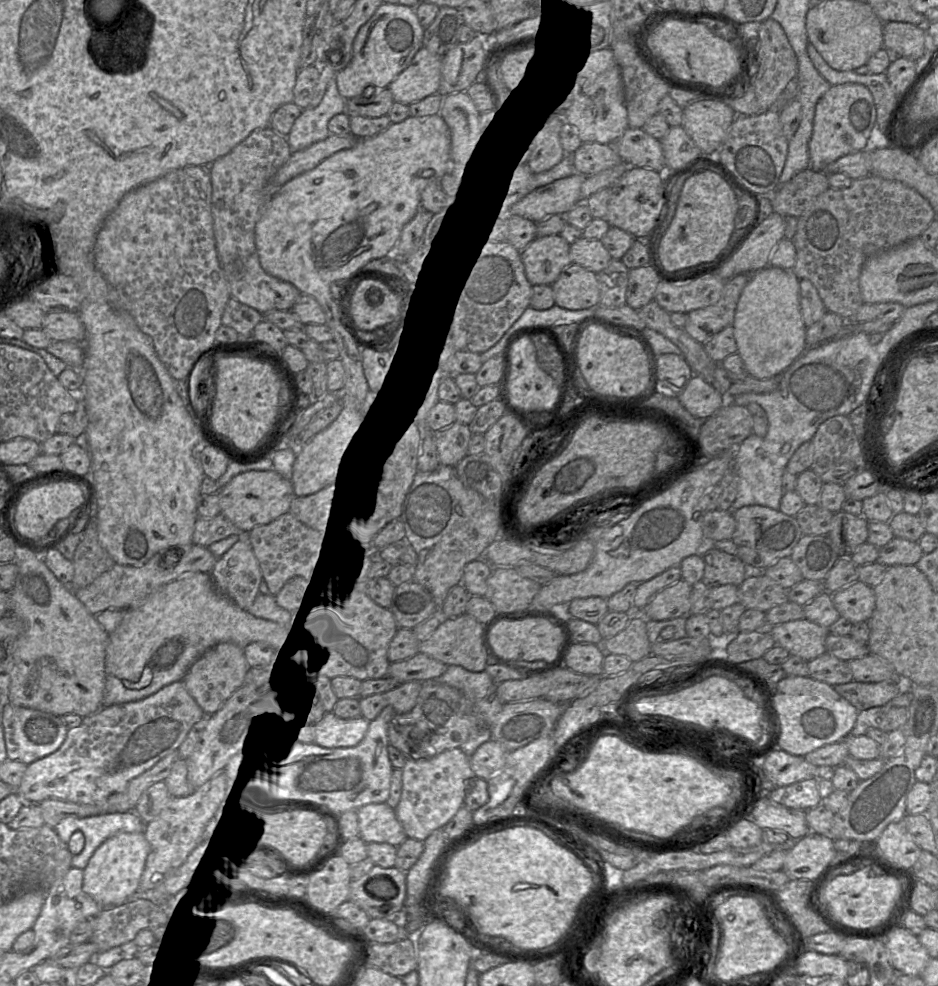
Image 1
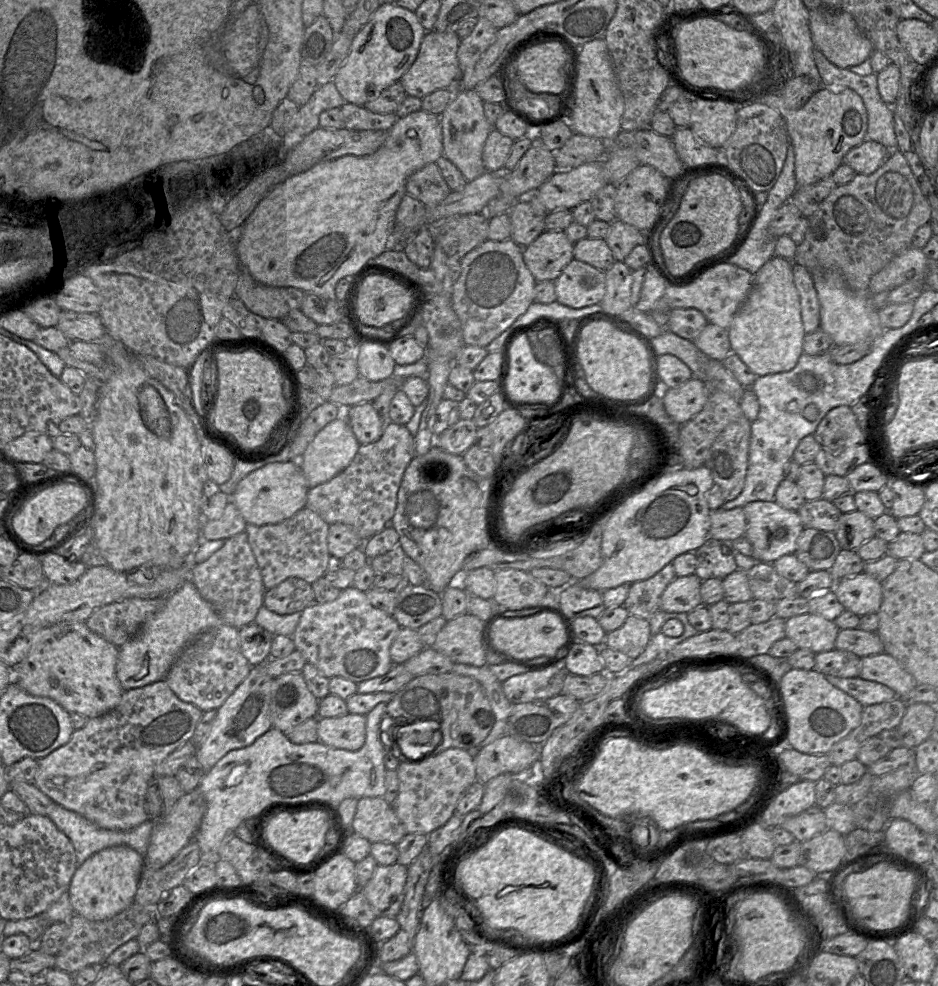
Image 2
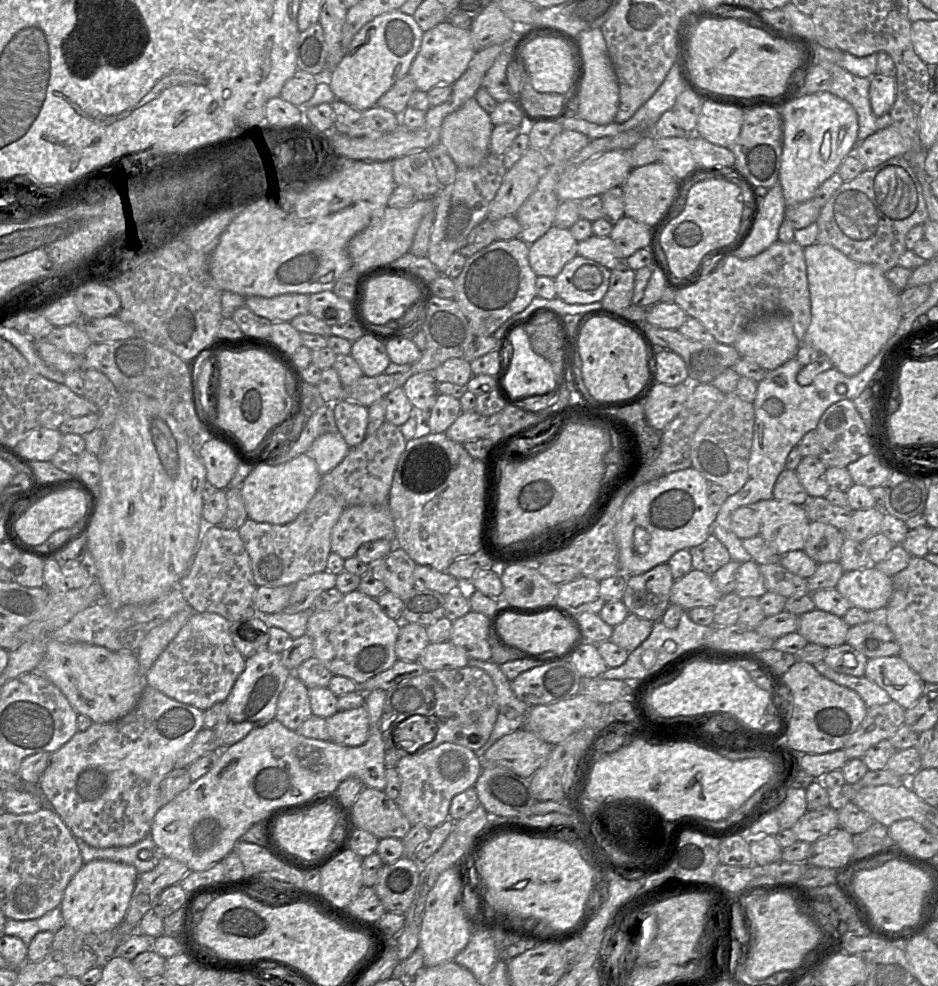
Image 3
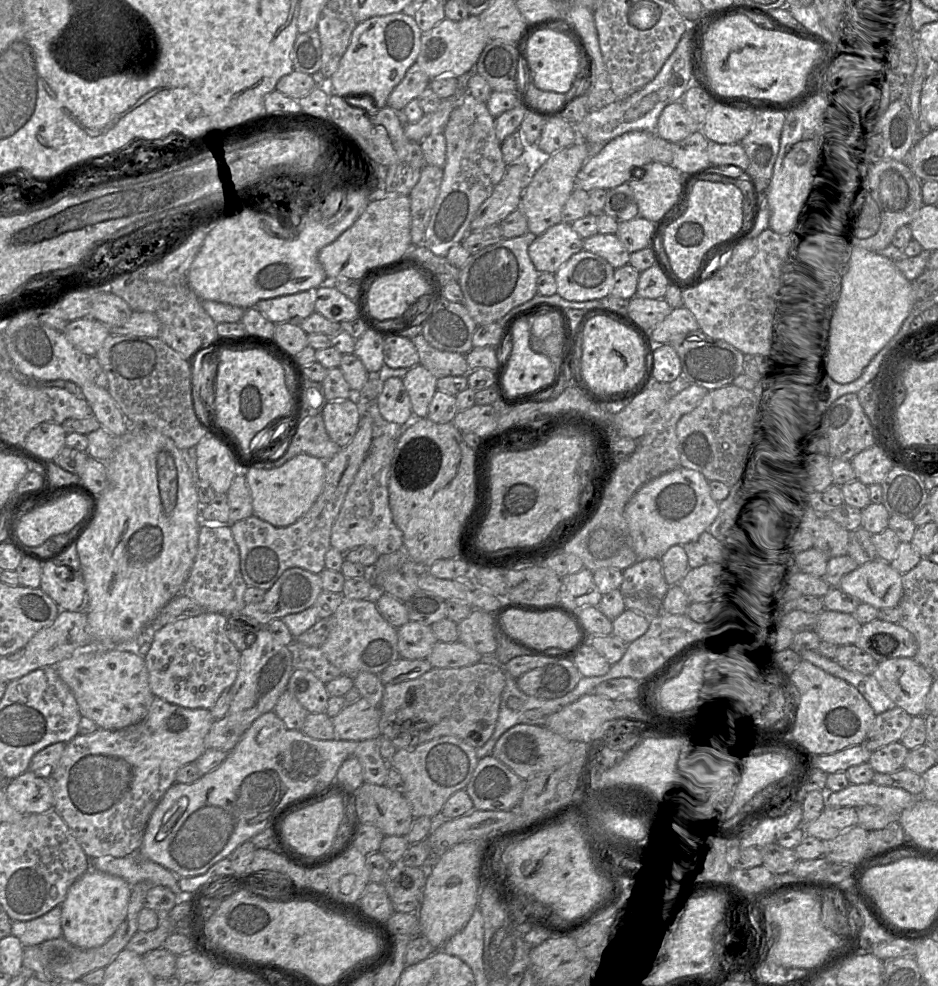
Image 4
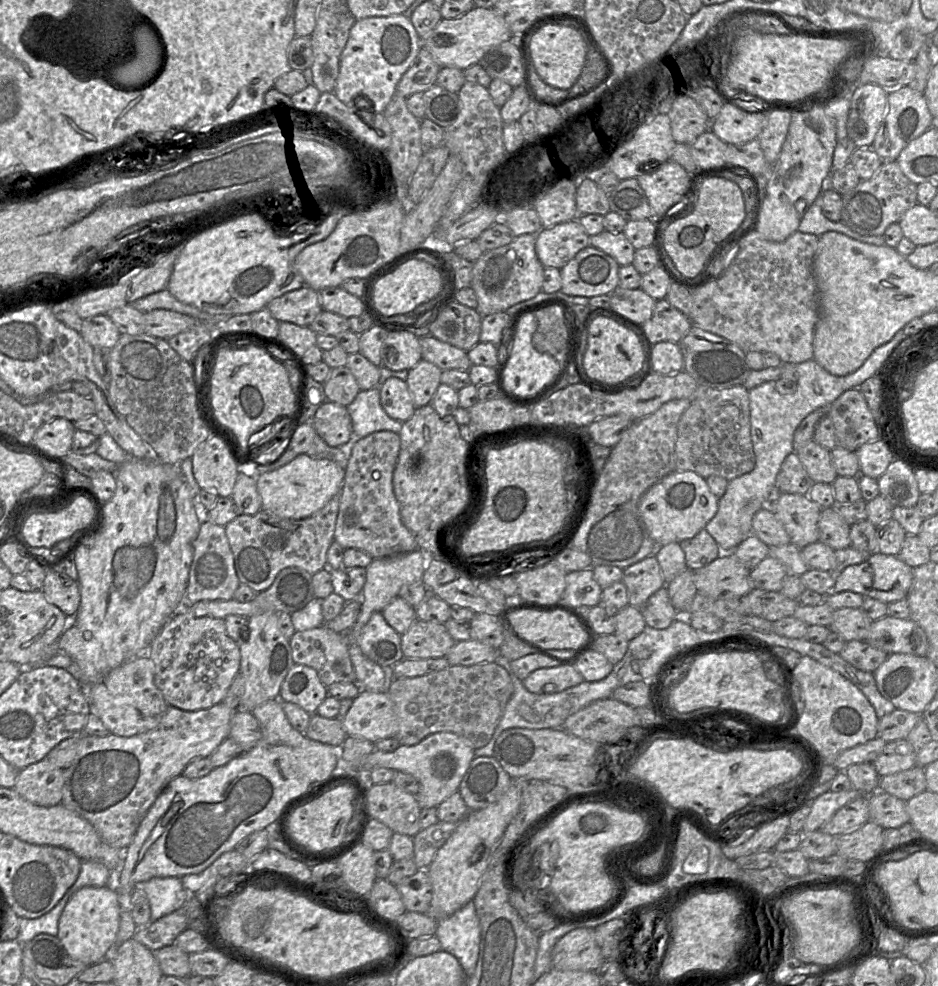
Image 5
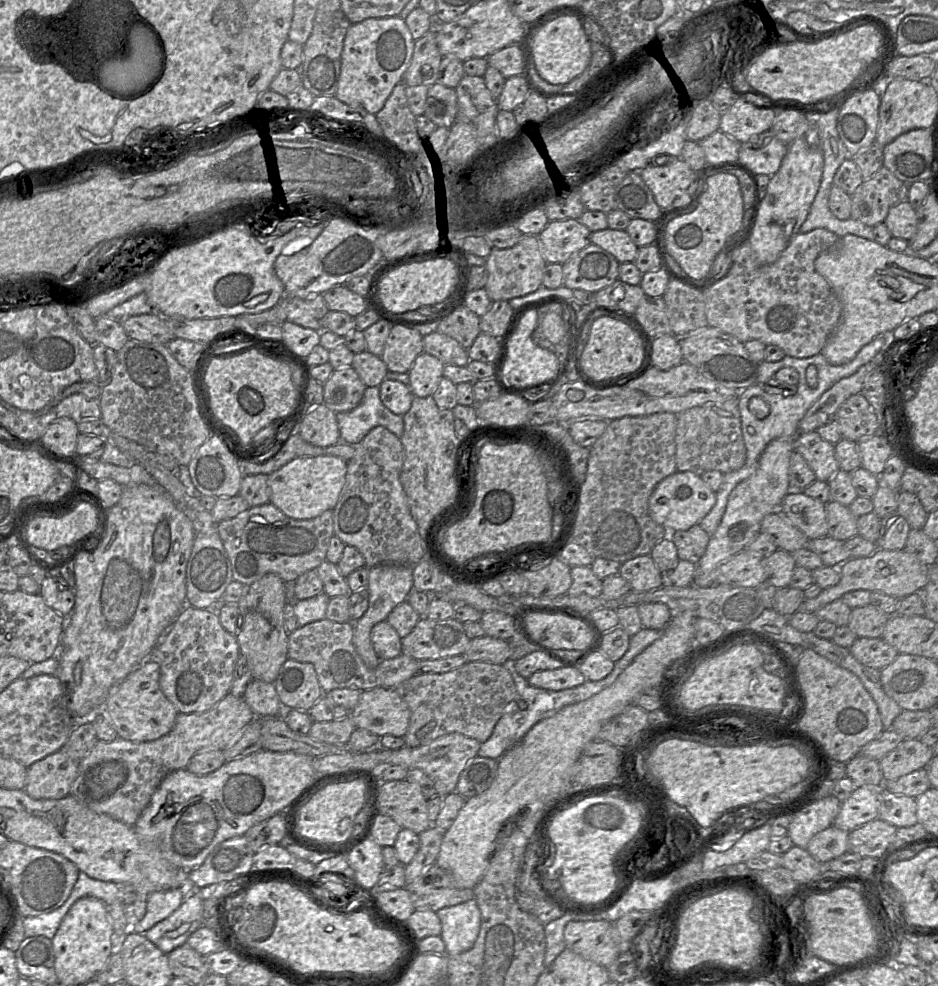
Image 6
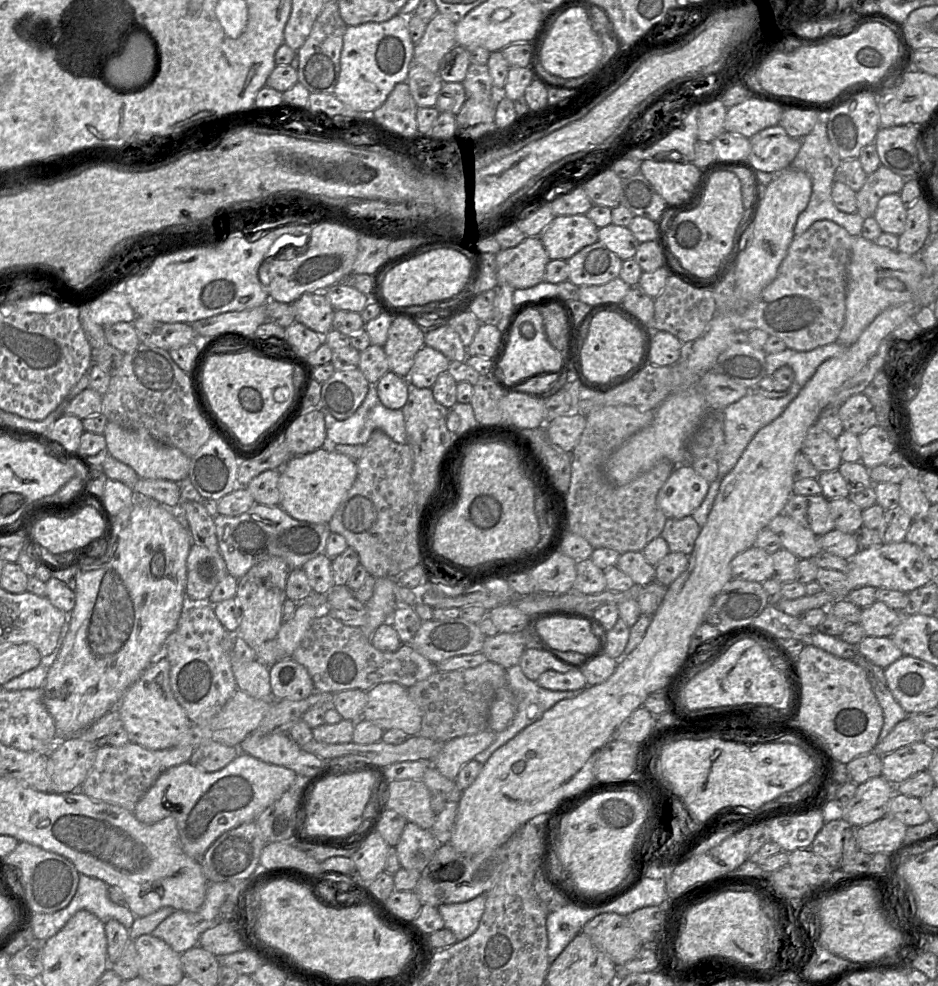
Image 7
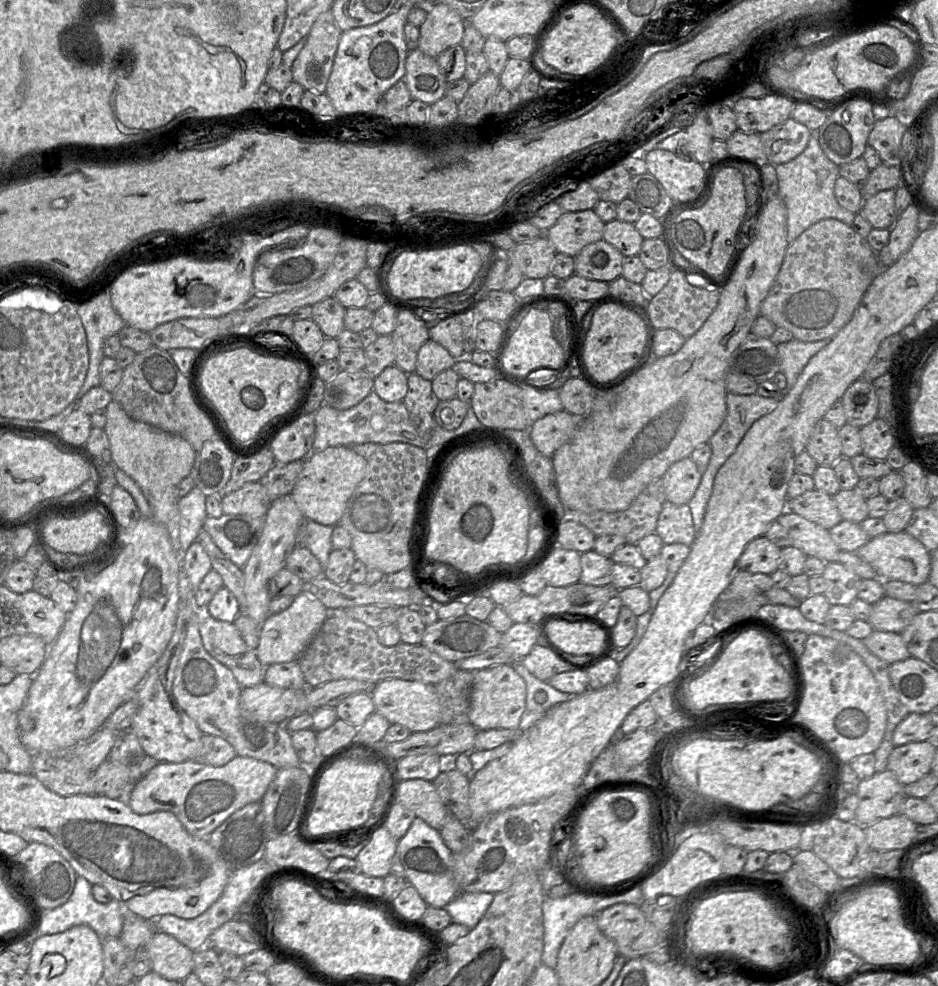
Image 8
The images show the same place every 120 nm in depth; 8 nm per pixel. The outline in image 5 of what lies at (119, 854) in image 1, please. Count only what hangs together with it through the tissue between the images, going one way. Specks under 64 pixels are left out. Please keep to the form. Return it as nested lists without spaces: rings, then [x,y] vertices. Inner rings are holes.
[[[86,886],[76,891],[67,902],[59,920],[57,937],[73,959],[90,966],[113,953],[120,918],[121,895],[113,886]]]

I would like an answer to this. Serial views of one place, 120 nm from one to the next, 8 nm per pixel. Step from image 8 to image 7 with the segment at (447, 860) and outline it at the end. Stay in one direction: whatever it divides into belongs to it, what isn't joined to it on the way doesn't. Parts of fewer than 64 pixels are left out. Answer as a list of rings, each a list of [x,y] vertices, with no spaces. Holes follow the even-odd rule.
[[[407,822],[395,849],[402,868],[422,873],[438,847],[439,844],[431,830]]]

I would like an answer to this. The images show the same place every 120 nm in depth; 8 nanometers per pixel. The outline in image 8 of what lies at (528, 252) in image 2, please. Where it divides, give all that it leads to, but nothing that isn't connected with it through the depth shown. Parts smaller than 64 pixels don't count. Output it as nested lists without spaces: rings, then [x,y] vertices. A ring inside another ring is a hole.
[[[593,209],[563,212],[545,235],[556,253],[574,257],[586,245],[603,239],[604,226]]]

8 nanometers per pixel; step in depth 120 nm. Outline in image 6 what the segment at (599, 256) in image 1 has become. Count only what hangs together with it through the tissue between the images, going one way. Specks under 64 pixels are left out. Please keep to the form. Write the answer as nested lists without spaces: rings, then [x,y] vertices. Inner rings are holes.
[[[606,228],[591,232],[590,242],[611,253],[620,263],[634,262],[638,246],[626,230]]]

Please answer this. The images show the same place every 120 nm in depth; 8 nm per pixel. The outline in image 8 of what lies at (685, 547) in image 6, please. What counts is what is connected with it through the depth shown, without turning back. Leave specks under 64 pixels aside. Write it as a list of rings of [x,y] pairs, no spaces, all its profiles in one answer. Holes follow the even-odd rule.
[[[665,501],[655,533],[659,535],[664,545],[682,543],[691,546],[696,539],[696,530],[689,505],[676,505]]]

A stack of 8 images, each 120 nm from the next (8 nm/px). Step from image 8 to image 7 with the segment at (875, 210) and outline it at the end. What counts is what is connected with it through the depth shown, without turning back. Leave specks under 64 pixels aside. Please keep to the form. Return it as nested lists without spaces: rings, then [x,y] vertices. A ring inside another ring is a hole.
[[[899,194],[883,196],[877,205],[874,218],[884,233],[900,236],[905,230],[907,209]]]

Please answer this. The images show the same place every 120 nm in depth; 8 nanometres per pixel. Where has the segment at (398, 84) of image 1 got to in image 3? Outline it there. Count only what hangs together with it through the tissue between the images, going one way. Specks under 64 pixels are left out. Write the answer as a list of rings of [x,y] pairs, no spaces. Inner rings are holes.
[[[445,20],[423,32],[419,51],[408,74],[413,78],[417,89],[424,92],[440,84],[453,85],[466,71],[476,52],[470,30],[461,29]]]

